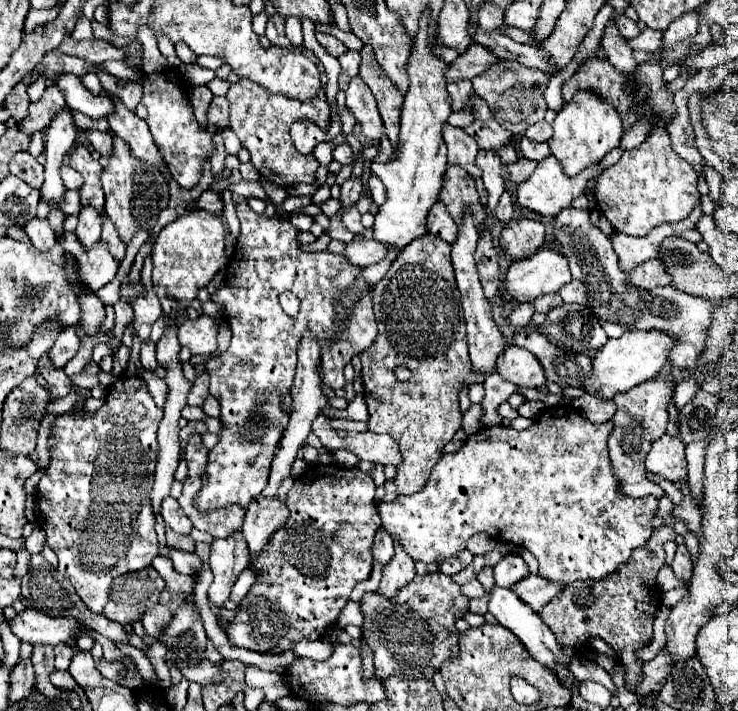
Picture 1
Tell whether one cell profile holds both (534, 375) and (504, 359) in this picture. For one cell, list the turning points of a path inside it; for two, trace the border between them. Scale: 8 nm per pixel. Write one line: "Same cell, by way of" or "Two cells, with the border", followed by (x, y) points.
Same cell, by way of (522, 362)

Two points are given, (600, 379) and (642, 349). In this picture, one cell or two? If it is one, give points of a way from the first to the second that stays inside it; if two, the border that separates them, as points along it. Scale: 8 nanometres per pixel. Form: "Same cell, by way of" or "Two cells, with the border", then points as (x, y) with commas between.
Same cell, by way of (621, 369)

